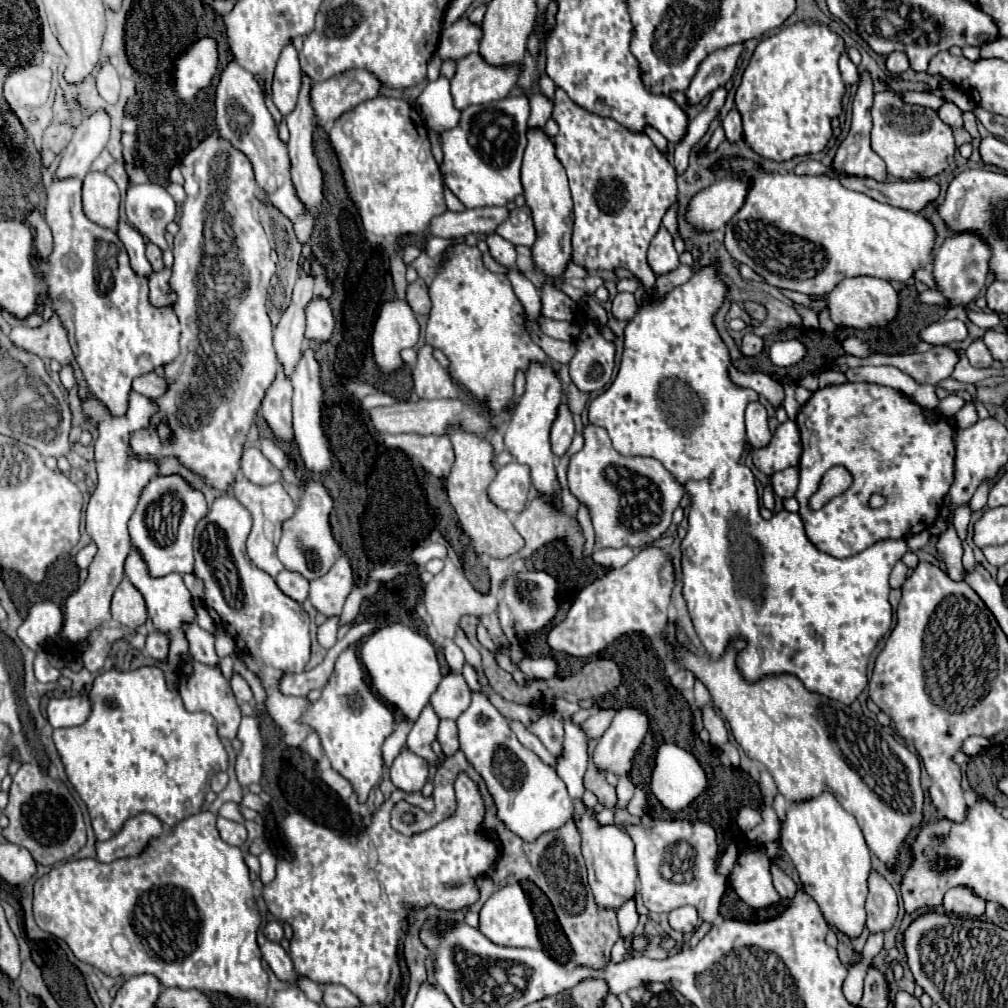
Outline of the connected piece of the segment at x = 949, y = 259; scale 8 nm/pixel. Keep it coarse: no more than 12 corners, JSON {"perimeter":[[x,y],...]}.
{"perimeter":[[954,233],[934,253],[944,309],[968,305],[988,277],[990,249]]}

